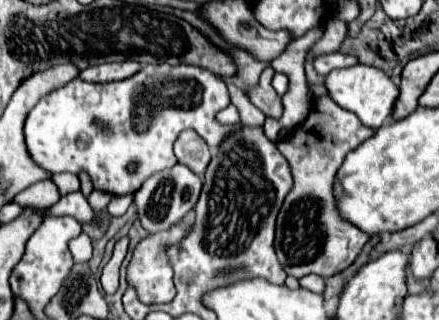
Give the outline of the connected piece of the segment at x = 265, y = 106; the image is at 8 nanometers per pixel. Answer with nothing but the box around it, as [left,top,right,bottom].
[249,68,283,118]

